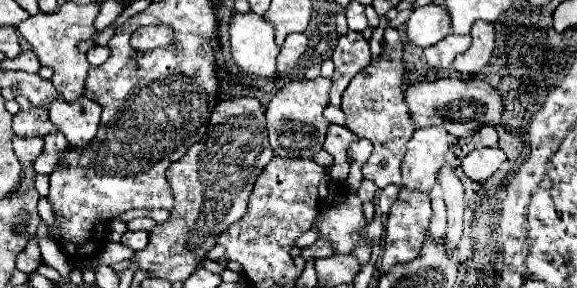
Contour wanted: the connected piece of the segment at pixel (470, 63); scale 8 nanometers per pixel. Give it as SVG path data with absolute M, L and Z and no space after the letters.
M477 21L471 29L471 37L473 45L453 61L453 69L465 75L479 73L489 63L495 47L495 29L487 21Z

